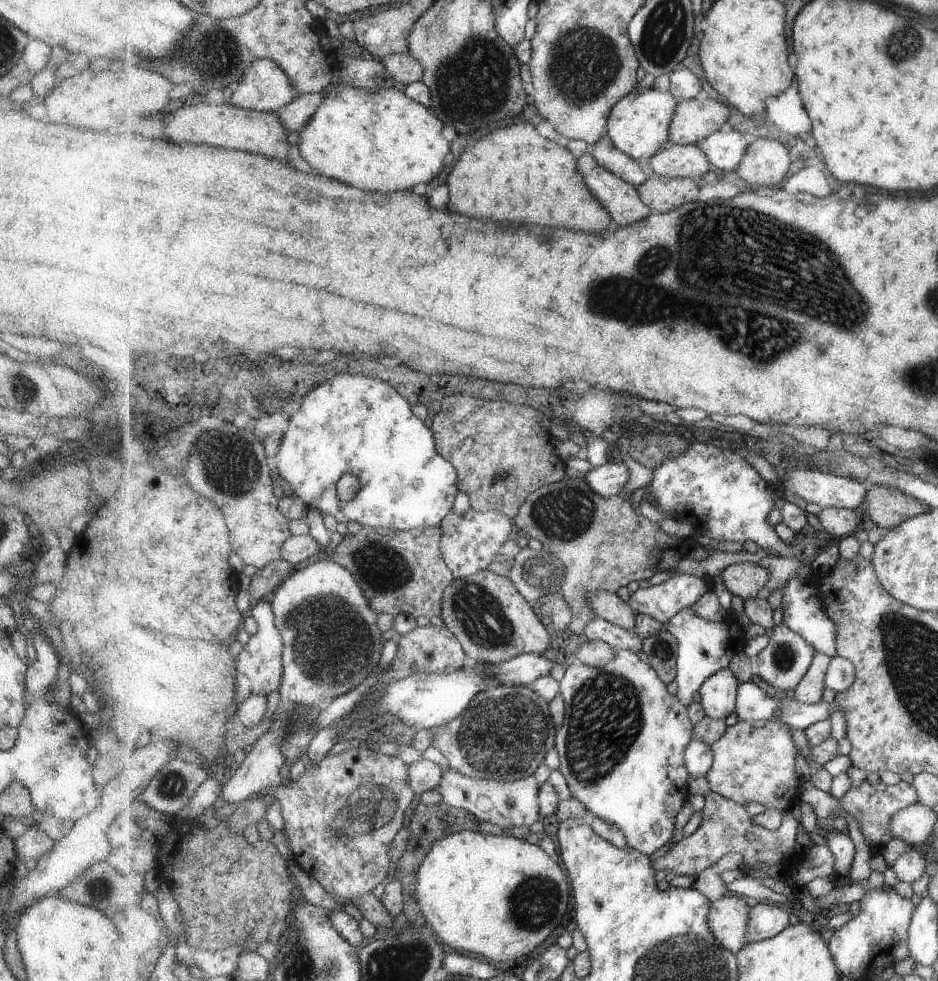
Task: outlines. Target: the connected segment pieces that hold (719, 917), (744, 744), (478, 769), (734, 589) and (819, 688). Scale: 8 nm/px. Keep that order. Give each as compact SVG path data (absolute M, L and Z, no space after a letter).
M727 893L723 899L710 904L708 924L719 944L737 955L749 943L746 940L749 916L749 904Z
M739 720L711 749L714 764L706 775L710 792L721 794L739 805L757 802L766 809L779 811L789 811L794 804L801 803L803 782L795 772L798 748L790 727L778 721Z
M497 686L473 698L471 708L459 718L434 730L434 747L447 759L449 767L473 779L497 779L500 782L525 779L539 766L549 749L555 746L561 727L555 725L550 704L530 686Z
M759 563L733 564L725 568L720 576L729 591L740 597L743 602L756 598L757 592L765 588L770 573Z
M816 652L815 661L811 664L808 674L794 690L794 698L799 703L813 705L822 702L825 692L824 679L832 658L833 654Z

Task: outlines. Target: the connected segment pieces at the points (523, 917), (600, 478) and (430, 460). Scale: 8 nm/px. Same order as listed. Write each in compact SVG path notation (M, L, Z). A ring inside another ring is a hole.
M459 831L447 835L445 838L434 842L432 850L425 856L423 865L417 872L416 898L418 905L425 918L425 924L430 925L440 942L447 950L458 952L471 952L471 954L479 954L491 962L504 964L505 960L517 960L527 956L529 952L533 952L541 942L545 942L551 932L561 924L563 916L569 910L569 882L567 882L567 872L555 862L551 860L551 856L544 849L539 848L537 844L529 844L527 840L513 838L507 833L500 836L492 836L489 834L481 834L478 831Z
M623 462L618 464L607 463L595 467L586 475L585 480L592 490L600 496L612 498L623 492L627 482L631 480L631 470Z
M349 372L339 375L337 378L333 378L333 380L319 382L302 401L301 404L297 404L296 407L291 410L288 429L284 434L280 452L276 456L278 475L288 482L294 490L294 494L298 495L302 500L305 500L305 503L309 507L318 509L323 515L329 515L336 521L344 524L349 521L356 521L363 527L380 527L399 531L413 531L427 529L433 526L441 526L444 519L451 513L453 502L455 502L455 498L457 498L457 494L460 492L457 485L458 473L456 468L437 451L436 440L433 432L429 428L429 422L427 422L427 420L419 420L419 418L413 414L411 404L403 398L403 395L401 395L395 387L390 386L386 381L381 381L380 379L362 377L359 374ZM345 474L354 476L359 483L358 492L355 497L348 502L339 500L339 496L337 496L337 482L339 482Z

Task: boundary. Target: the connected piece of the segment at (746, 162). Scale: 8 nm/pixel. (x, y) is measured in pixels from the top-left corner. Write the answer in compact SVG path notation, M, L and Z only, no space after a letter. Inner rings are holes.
M759 137L747 149L736 172L752 189L759 186L781 188L788 178L791 156L787 146L775 139Z

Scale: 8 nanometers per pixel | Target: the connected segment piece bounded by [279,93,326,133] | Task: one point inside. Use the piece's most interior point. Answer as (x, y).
(296, 116)

